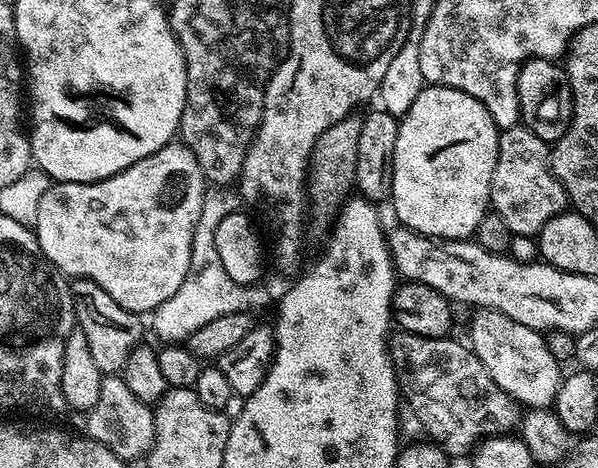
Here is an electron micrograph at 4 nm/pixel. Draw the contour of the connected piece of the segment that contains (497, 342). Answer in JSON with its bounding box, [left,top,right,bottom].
[468,308,563,408]

